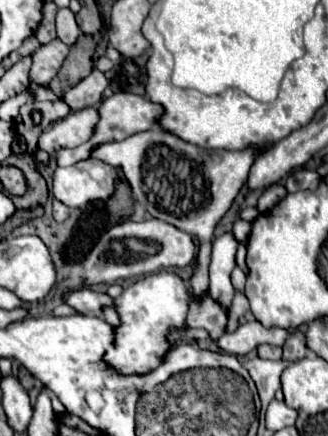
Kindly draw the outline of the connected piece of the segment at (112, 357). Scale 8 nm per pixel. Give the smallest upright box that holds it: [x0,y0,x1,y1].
[105,271,189,373]

